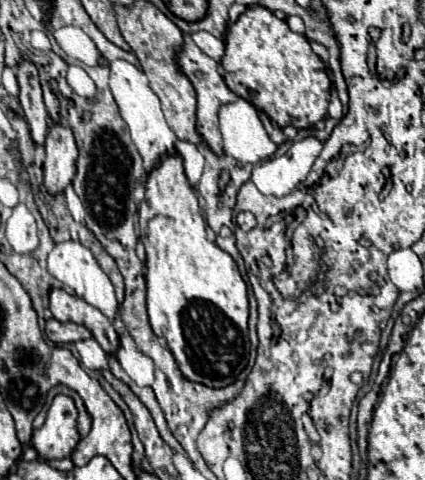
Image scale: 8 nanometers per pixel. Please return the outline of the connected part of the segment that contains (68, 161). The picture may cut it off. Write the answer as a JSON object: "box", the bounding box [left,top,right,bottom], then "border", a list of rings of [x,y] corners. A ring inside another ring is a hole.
{"box":[44,122,78,194],"border":[[[52,122],[46,136],[46,160],[44,160],[44,186],[50,194],[62,192],[76,174],[78,148],[74,134],[68,126]]]}

